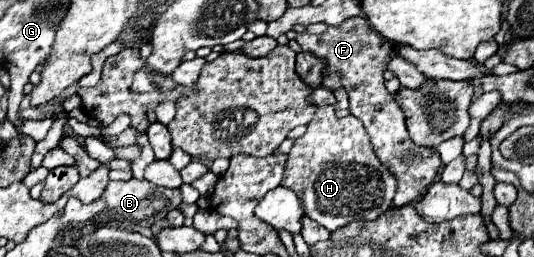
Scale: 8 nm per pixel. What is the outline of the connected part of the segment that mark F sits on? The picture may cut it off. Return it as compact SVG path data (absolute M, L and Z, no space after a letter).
M352 17L340 27L328 27L320 35L302 33L296 37L296 41L300 43L302 51L312 53L326 63L324 75L340 75L342 87L348 91L350 113L364 123L364 129L374 145L374 153L396 175L398 187L394 207L414 203L436 179L440 155L436 149L412 143L404 123L404 113L400 111L394 95L390 95L384 87L382 75L386 71L386 61L392 55L392 45L380 33L376 33L364 17Z

